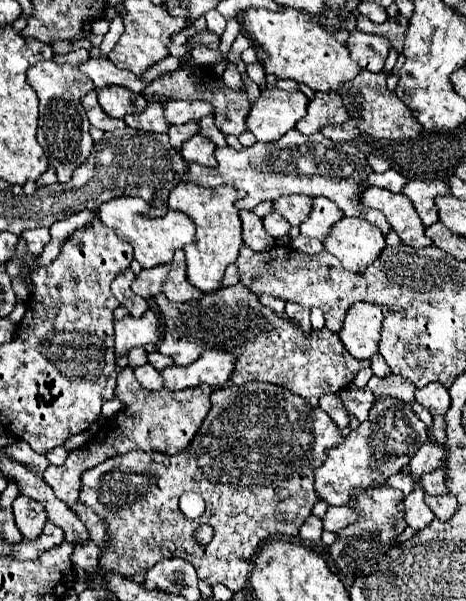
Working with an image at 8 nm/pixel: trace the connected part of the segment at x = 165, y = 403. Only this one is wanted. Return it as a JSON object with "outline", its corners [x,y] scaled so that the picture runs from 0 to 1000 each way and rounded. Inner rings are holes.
{"outline":[[[268,611],[255,621],[251,644],[247,644],[247,664],[255,664],[264,671],[260,687],[247,687],[242,694],[225,697],[221,710],[174,747],[152,750],[135,774],[105,774],[92,787],[97,804],[105,810],[114,810],[118,824],[165,854],[165,860],[182,870],[182,877],[191,884],[187,907],[161,907],[161,920],[152,923],[157,947],[204,943],[208,930],[212,930],[212,907],[221,907],[221,900],[225,900],[225,877],[212,867],[212,860],[191,844],[178,844],[165,834],[174,787],[182,780],[195,780],[195,777],[221,770],[234,760],[268,757],[285,747],[294,747],[294,750],[345,750],[358,757],[376,757],[376,754],[393,750],[393,744],[401,744],[406,734],[414,730],[414,724],[423,720],[436,694],[448,687],[453,651],[457,647],[448,641],[423,641],[423,644],[393,647],[393,651],[363,651],[363,647],[315,651],[290,631],[285,611]]]}

